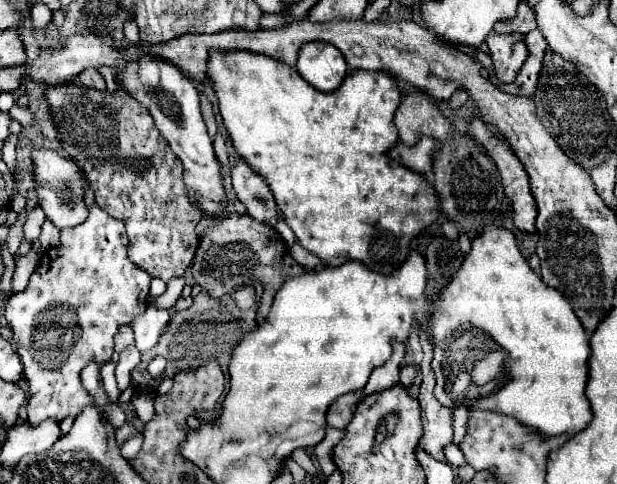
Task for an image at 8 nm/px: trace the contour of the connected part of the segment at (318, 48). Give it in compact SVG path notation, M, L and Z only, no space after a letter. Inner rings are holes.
M313 41L299 49L297 71L315 89L331 93L343 83L347 75L347 63L345 57L333 49L333 45Z

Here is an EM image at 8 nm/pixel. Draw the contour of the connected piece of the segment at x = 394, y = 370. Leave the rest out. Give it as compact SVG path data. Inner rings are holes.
M393 341L393 355L389 357L389 361L385 361L385 365L377 367L371 373L371 377L363 389L365 396L369 393L379 393L379 391L389 389L389 387L399 383L399 369L401 369L401 363L405 359L405 353L407 353L405 343Z

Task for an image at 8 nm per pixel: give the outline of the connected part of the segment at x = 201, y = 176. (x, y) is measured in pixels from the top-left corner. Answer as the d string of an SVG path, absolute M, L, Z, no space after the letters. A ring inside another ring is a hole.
M141 57L137 63L129 63L119 73L119 85L125 87L139 103L143 103L149 113L155 119L157 129L167 139L169 147L175 151L175 155L181 159L185 169L185 189L189 199L201 209L203 217L217 219L223 215L229 197L223 187L223 175L221 165L215 157L211 137L207 135L205 123L199 113L199 93L175 65L159 59L159 57Z

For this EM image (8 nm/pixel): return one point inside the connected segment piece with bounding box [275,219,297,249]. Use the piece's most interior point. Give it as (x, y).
(284, 230)

